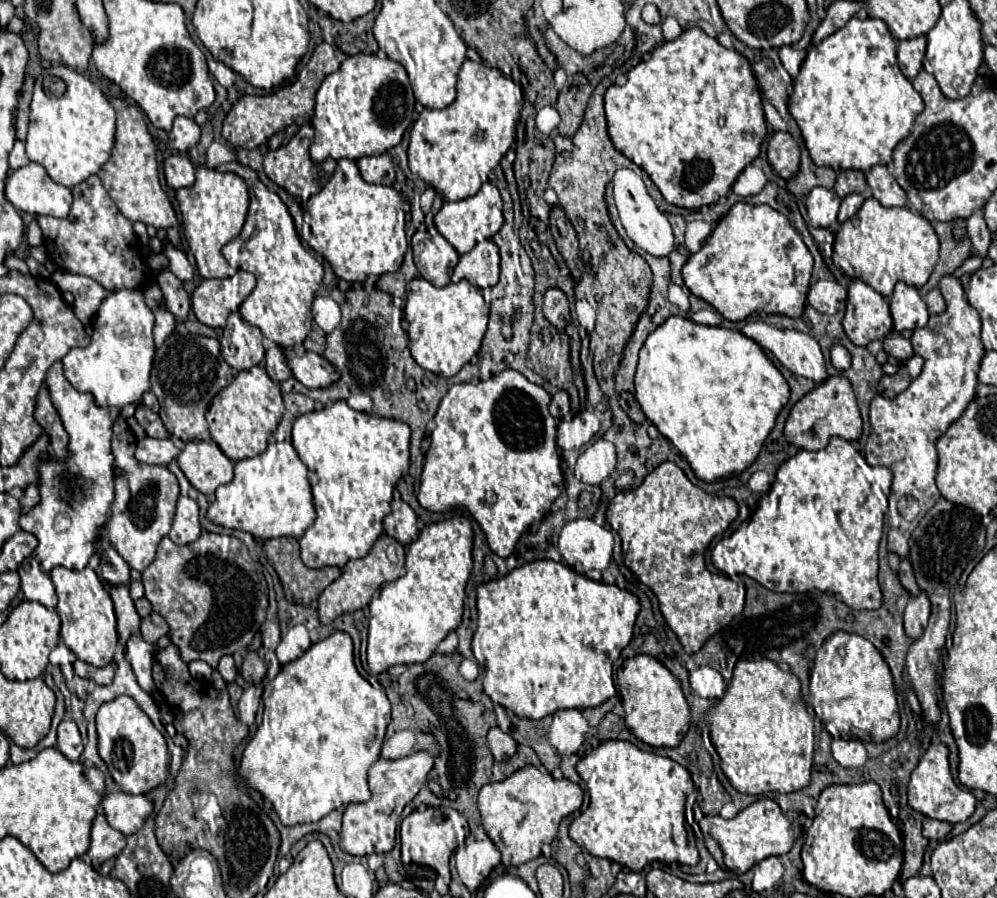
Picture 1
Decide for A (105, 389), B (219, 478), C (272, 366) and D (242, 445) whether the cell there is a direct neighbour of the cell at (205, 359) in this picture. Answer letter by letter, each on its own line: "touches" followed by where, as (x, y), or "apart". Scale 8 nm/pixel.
A: touches (151, 369)
B: touches (196, 439)
C: apart
D: touches (210, 404)

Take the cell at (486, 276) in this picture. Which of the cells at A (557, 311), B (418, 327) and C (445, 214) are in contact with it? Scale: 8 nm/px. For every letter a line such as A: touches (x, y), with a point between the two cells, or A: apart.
A: apart
B: touches (468, 281)
C: touches (475, 245)

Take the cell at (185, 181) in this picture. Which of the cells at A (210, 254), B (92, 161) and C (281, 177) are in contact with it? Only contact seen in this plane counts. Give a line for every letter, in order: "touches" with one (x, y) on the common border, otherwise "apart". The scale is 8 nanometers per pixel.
A: touches (192, 184)
B: apart
C: apart

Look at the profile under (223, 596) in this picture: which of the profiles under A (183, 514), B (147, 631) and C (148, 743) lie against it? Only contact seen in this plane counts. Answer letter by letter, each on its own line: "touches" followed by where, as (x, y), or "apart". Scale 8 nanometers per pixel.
A: touches (185, 543)
B: touches (164, 619)
C: apart

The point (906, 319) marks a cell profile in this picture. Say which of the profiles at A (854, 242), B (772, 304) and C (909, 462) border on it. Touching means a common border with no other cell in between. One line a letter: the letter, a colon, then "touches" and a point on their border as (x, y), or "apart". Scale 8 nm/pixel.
A: touches (904, 283)
B: apart
C: touches (923, 325)

